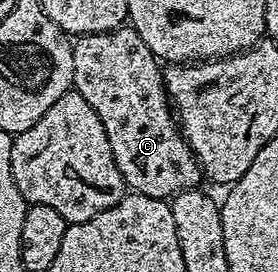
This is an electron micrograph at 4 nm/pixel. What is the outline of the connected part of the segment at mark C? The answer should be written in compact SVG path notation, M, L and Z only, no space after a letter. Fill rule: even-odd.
M121 26L113 32L77 36L72 53L72 88L98 114L125 185L131 191L159 200L168 200L186 188L197 187L202 180L200 163L184 141L184 133L168 103L161 61L140 35L130 26Z

